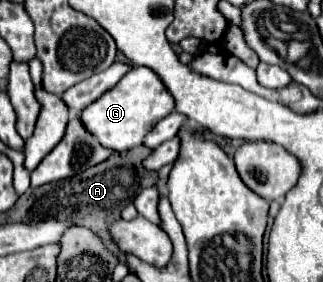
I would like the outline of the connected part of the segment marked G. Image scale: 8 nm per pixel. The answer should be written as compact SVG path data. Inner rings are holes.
M139 66L129 70L109 92L105 92L99 100L89 104L81 114L79 120L85 124L85 130L91 132L99 140L103 148L109 148L113 152L125 152L129 148L141 146L145 134L157 120L165 118L173 112L173 98L163 86L163 82L153 74L153 70Z

